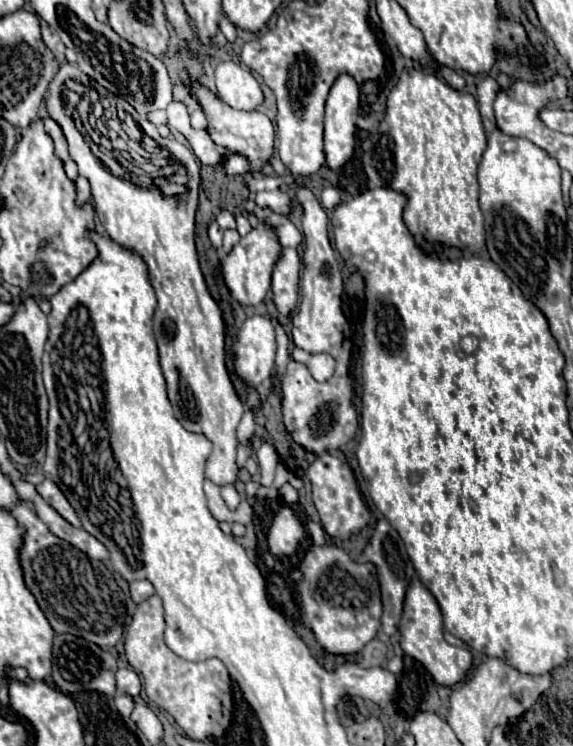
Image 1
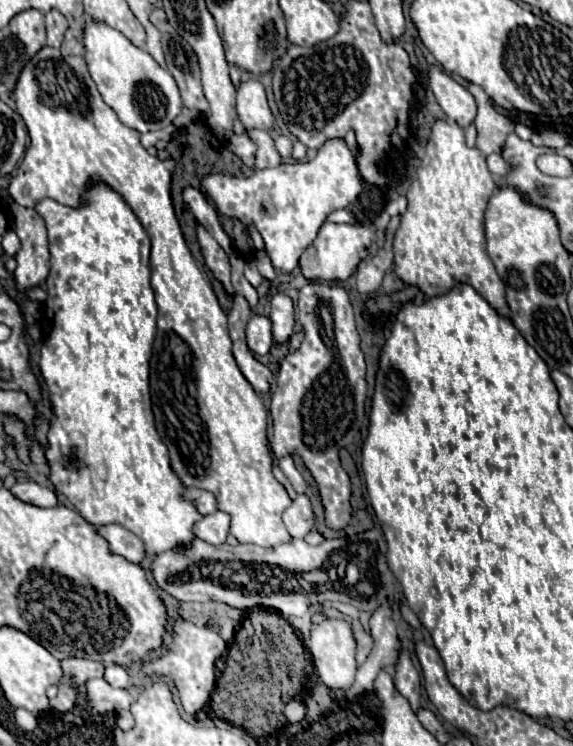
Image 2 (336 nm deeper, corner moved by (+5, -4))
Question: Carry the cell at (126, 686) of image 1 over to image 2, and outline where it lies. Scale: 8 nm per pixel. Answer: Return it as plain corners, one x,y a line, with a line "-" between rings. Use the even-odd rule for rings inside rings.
107,664
105,666
105,680
113,688
129,688
129,674
125,672
125,668
121,668
117,664

